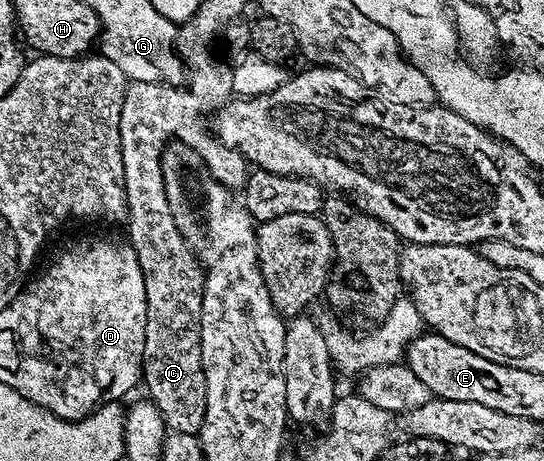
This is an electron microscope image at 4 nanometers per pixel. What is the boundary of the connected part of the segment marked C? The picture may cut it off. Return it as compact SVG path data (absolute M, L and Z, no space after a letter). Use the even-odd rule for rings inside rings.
M136 179L136 183L124 183L126 204L127 242L132 244L142 269L146 285L146 345L144 346L143 386L148 386L147 398L160 411L165 428L169 432L190 433L199 436L206 417L206 377L202 369L202 345L200 344L200 318L204 296L205 268L201 260L188 246L188 240L180 227L174 225L170 213L168 194L164 183L148 183L148 179Z

